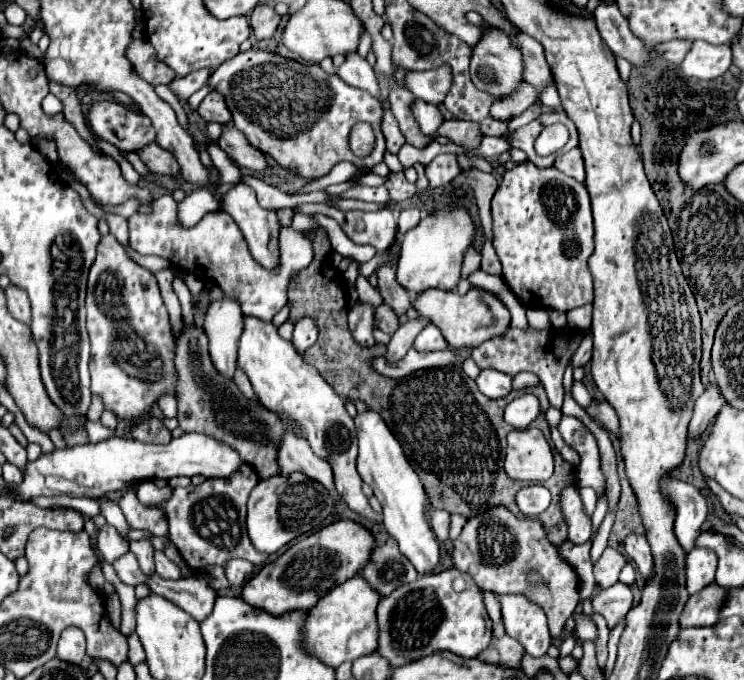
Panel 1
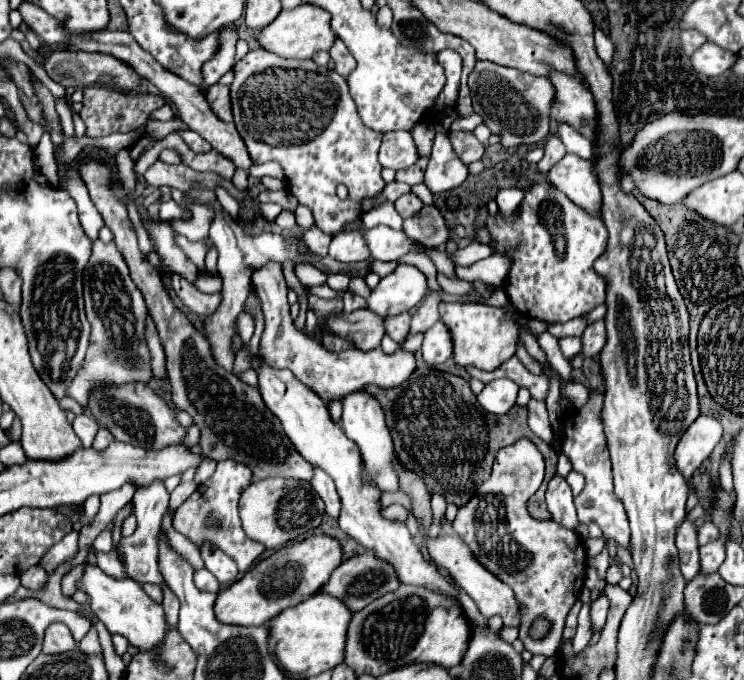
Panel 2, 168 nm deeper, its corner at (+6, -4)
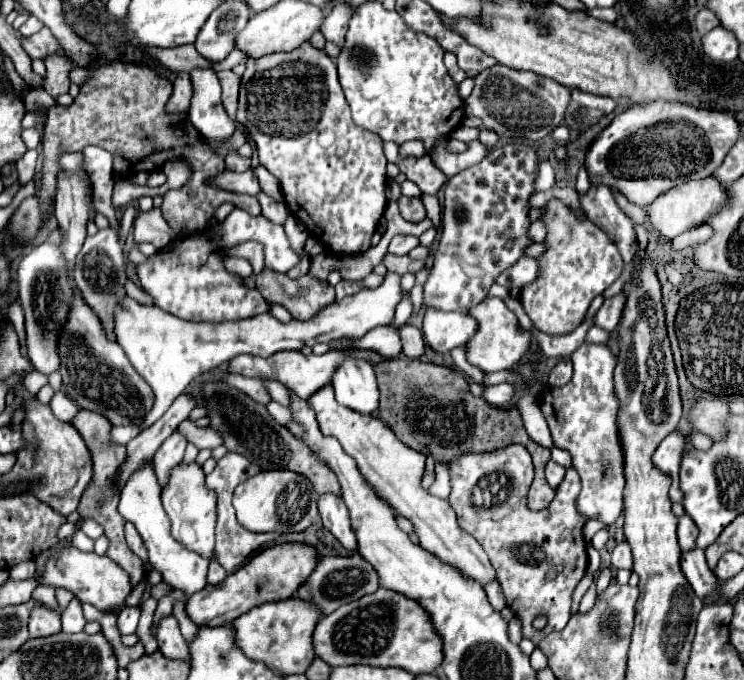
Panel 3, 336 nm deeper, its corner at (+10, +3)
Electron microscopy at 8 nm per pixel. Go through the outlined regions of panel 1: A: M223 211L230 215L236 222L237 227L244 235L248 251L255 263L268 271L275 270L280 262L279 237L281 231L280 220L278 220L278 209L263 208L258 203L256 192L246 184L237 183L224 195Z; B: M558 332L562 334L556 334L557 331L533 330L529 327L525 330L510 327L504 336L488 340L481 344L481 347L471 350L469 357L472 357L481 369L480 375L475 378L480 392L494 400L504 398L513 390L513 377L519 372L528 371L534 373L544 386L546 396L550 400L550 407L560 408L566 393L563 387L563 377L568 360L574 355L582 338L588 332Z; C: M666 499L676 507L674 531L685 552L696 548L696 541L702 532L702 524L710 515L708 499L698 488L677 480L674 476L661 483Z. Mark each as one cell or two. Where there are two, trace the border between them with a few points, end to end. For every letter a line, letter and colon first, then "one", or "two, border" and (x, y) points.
A: one
B: two, border (481, 370), (492, 368), (504, 371), (512, 377)
C: one

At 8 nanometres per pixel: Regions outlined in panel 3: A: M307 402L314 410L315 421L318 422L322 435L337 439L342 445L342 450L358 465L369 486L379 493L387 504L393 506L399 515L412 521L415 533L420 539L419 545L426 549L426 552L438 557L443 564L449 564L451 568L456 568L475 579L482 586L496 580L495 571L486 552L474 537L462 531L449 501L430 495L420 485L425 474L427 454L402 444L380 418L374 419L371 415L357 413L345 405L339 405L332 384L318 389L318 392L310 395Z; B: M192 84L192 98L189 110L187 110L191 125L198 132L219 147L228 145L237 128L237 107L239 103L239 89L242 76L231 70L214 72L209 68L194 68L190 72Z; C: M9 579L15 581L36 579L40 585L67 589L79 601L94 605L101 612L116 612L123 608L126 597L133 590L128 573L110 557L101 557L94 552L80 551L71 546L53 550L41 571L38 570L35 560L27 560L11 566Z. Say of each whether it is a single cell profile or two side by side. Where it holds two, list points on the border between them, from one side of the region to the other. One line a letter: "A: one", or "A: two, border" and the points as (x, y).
A: one
B: two, border (217, 72), (216, 76), (220, 86), (222, 106), (225, 112), (235, 120)
C: one

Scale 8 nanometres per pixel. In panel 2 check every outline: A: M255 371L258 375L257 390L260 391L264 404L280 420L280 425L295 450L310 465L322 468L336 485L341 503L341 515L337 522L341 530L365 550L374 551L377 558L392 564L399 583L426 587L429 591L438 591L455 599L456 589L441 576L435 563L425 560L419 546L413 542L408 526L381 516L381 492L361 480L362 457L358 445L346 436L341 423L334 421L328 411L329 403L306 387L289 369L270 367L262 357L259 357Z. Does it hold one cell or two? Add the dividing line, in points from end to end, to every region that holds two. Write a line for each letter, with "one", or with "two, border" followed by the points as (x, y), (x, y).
A: one

